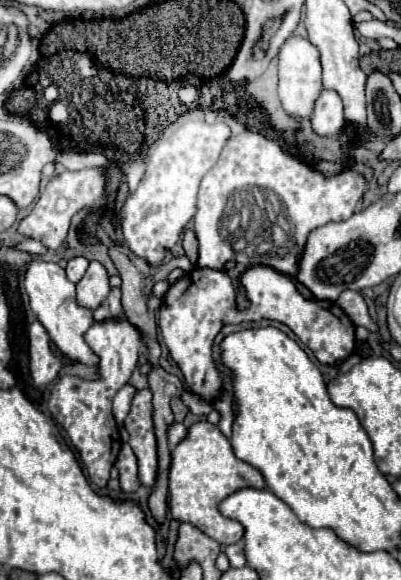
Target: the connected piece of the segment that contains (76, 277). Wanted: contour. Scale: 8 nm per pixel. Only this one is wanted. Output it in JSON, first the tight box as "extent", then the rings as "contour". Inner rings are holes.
{"extent":[65,256,89,282],"contour":[[[75,256],[75,258],[71,258],[71,260],[67,262],[67,268],[65,268],[65,270],[67,270],[67,278],[69,278],[71,282],[79,282],[79,280],[83,278],[87,266],[89,266],[89,260],[87,260],[85,256]]]}

